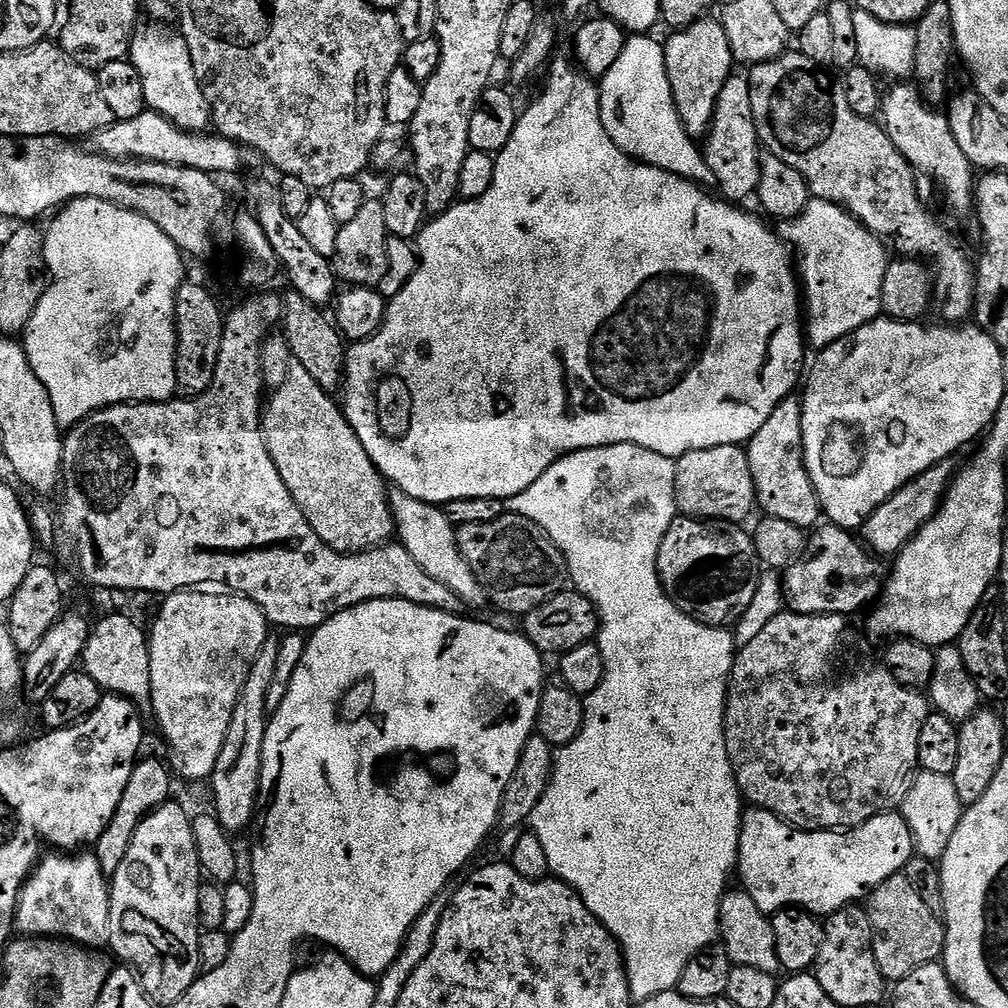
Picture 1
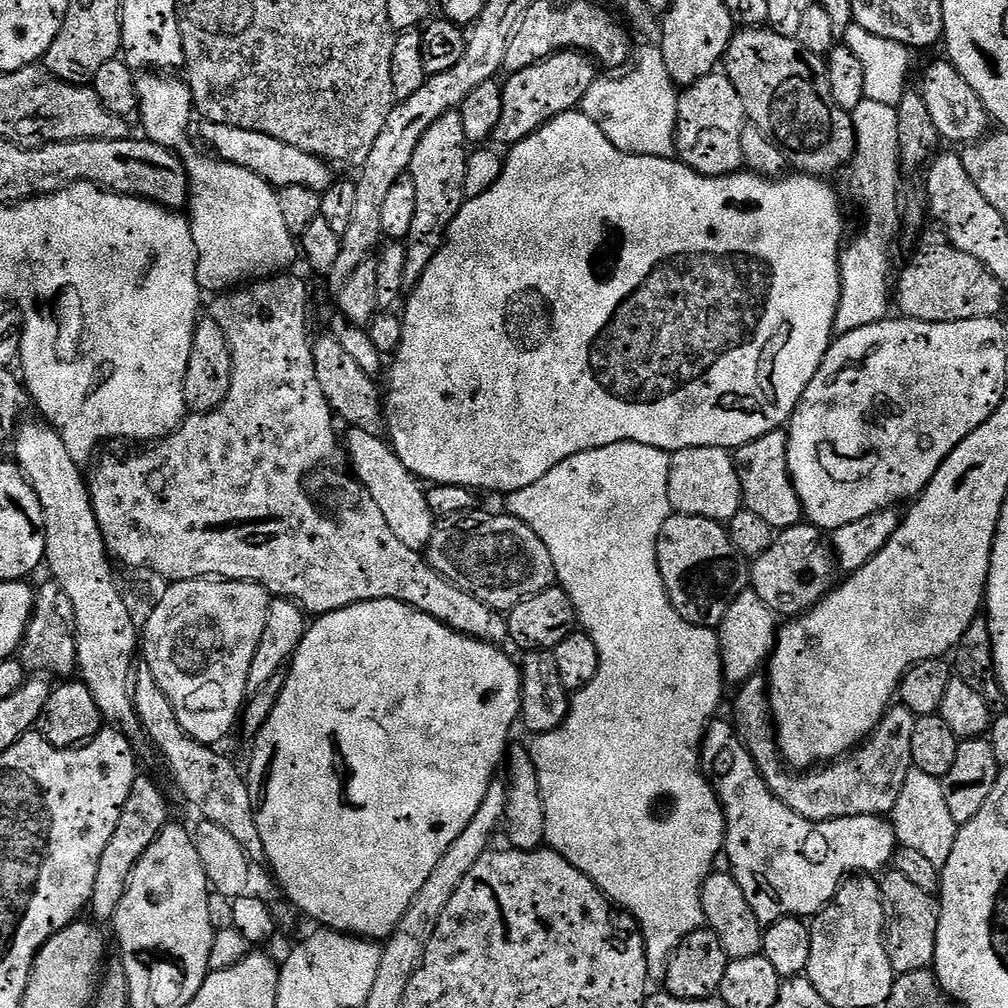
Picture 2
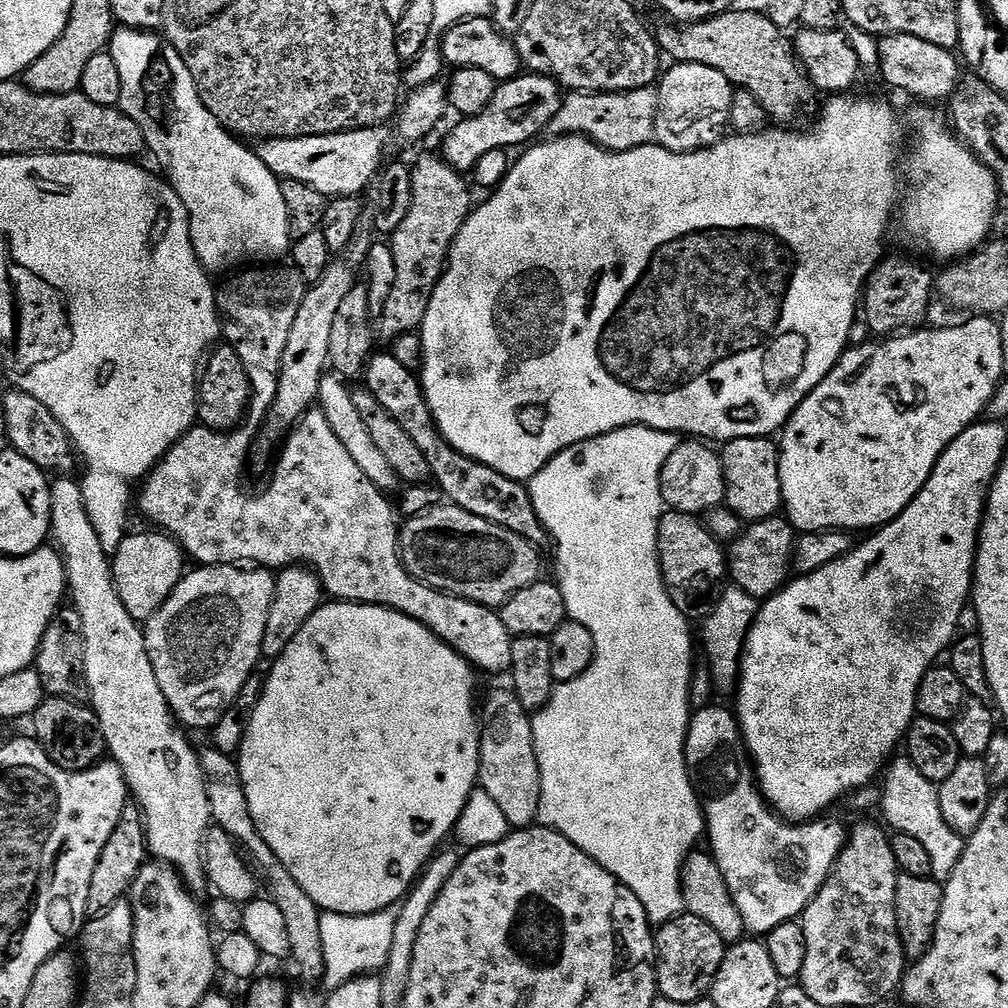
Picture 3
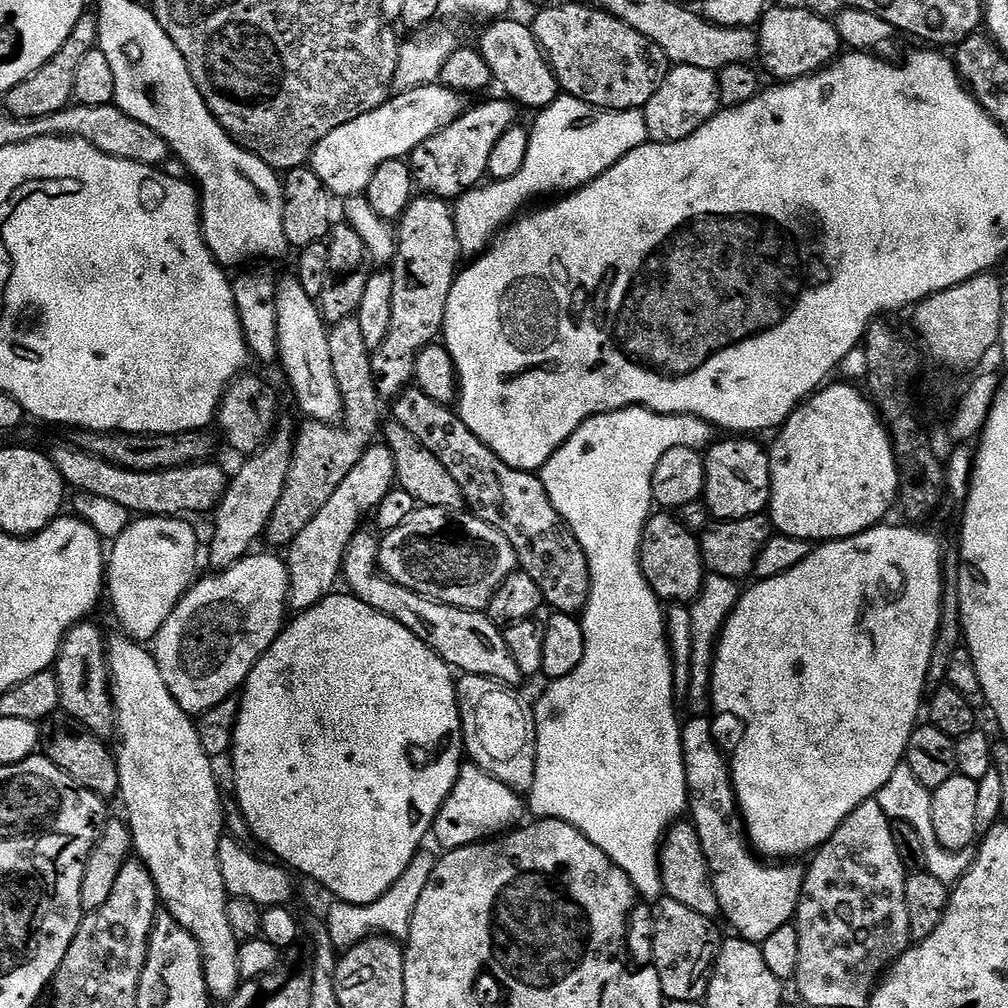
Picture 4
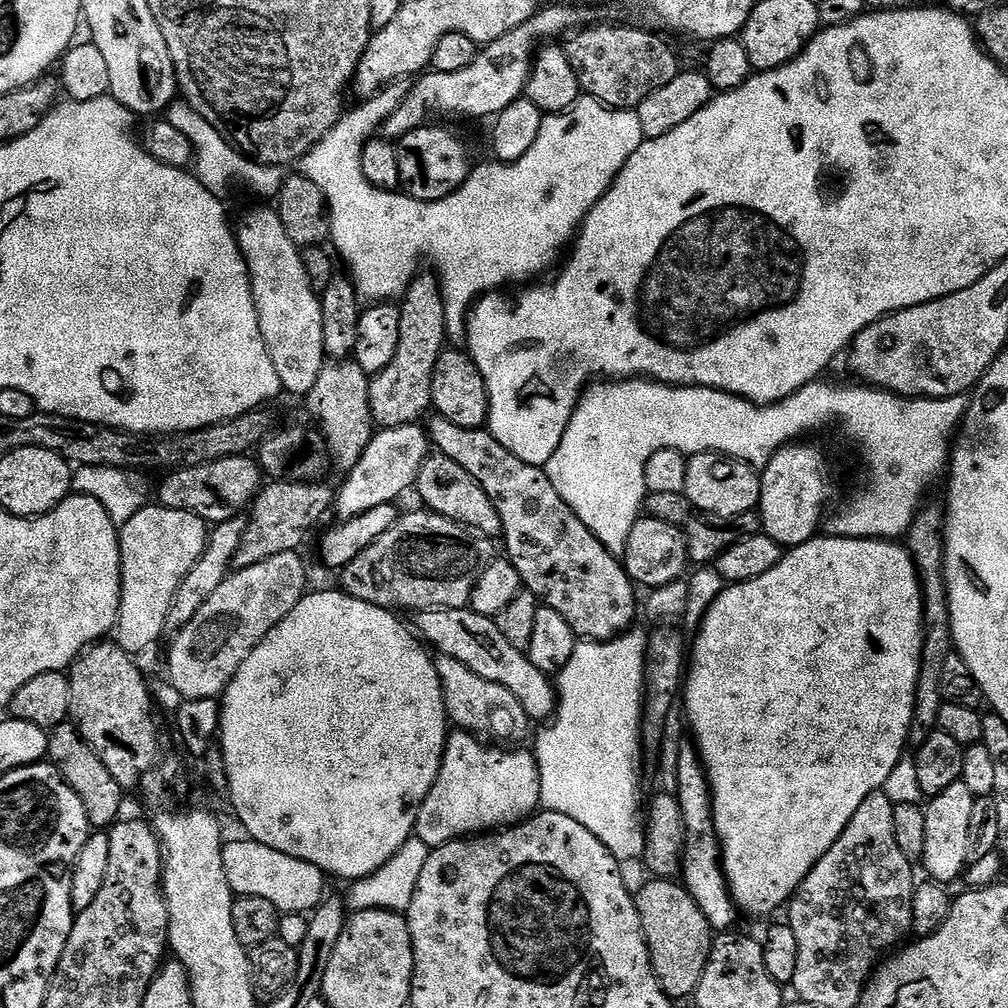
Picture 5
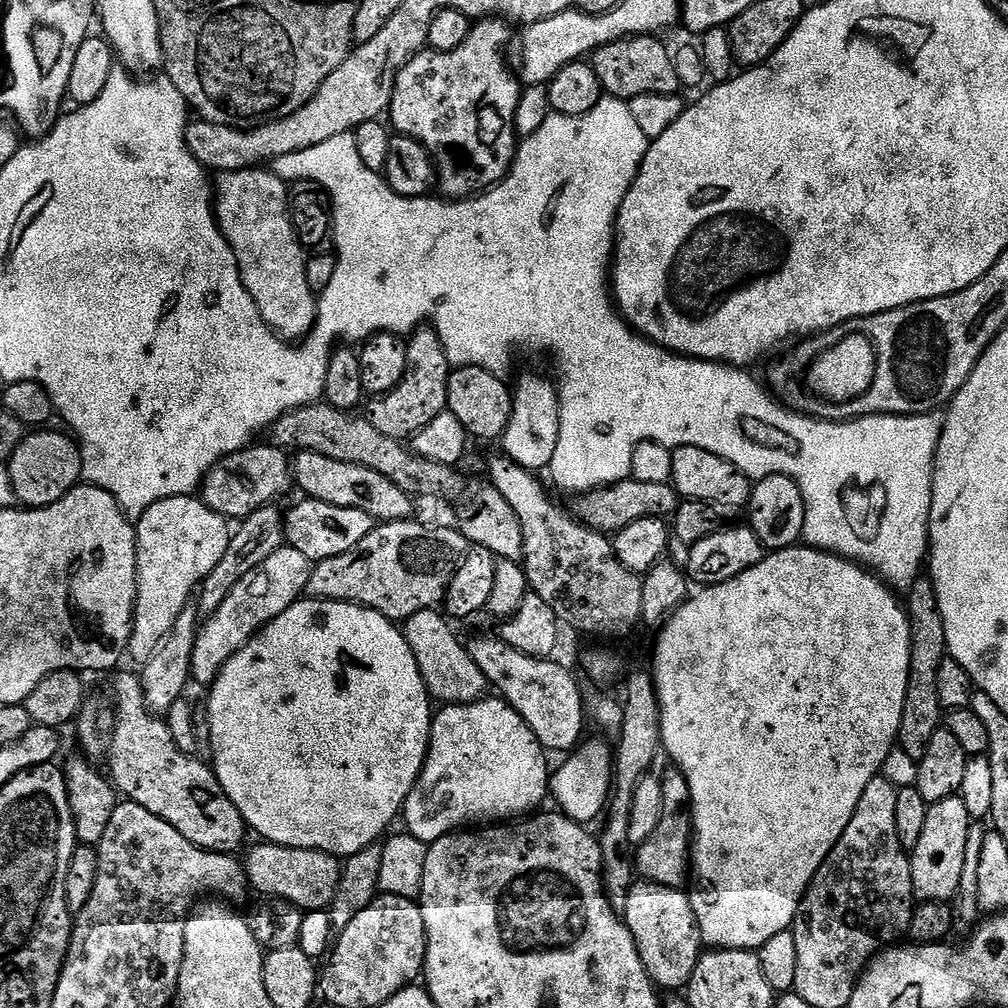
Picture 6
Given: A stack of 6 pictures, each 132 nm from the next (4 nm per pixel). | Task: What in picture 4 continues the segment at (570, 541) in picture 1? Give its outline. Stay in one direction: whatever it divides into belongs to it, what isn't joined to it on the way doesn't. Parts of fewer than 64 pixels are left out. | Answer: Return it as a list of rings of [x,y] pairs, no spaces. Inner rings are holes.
[[[623,408],[606,414],[598,414],[590,417],[578,430],[574,430],[571,438],[561,446],[539,469],[540,480],[546,486],[546,494],[550,502],[554,502],[554,510],[568,523],[568,528],[578,538],[582,550],[588,559],[590,566],[590,582],[592,589],[588,595],[588,605],[585,606],[579,617],[580,625],[586,638],[586,654],[582,654],[582,662],[578,662],[578,670],[570,670],[566,678],[558,678],[551,681],[548,689],[540,696],[540,701],[534,707],[534,719],[536,721],[536,781],[532,787],[526,804],[533,817],[545,820],[561,820],[570,826],[574,826],[602,854],[606,854],[616,865],[630,878],[632,887],[641,897],[644,896],[649,902],[655,902],[664,896],[664,887],[660,877],[660,845],[664,833],[685,815],[688,807],[688,787],[686,786],[686,770],[684,769],[684,751],[680,741],[681,717],[676,717],[678,707],[675,702],[674,674],[672,673],[672,652],[668,642],[668,630],[665,624],[665,605],[659,596],[654,594],[652,587],[646,582],[640,565],[640,543],[644,527],[648,517],[653,515],[654,501],[652,499],[652,479],[658,462],[662,462],[662,454],[666,450],[675,448],[695,448],[704,450],[713,443],[714,429],[705,420],[697,416],[663,416],[657,412],[651,412],[649,408]]]

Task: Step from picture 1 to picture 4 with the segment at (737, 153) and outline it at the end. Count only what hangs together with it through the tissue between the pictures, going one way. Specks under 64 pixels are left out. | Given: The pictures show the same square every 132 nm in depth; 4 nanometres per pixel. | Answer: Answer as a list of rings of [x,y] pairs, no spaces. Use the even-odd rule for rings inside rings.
[[[677,64],[672,66],[668,77],[658,87],[658,92],[642,109],[646,118],[646,130],[649,141],[658,144],[672,144],[676,140],[694,134],[708,119],[716,115],[720,108],[717,73],[710,70],[698,70],[698,66]]]

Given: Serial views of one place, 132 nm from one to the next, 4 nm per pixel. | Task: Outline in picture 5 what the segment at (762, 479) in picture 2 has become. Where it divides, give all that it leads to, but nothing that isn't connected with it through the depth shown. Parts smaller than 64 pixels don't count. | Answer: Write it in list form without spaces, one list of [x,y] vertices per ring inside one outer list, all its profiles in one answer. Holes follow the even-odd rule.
[[[697,452],[688,456],[683,493],[697,513],[720,522],[732,522],[728,520],[736,520],[747,512],[757,511],[760,502],[760,472],[746,462],[725,456],[722,452]]]

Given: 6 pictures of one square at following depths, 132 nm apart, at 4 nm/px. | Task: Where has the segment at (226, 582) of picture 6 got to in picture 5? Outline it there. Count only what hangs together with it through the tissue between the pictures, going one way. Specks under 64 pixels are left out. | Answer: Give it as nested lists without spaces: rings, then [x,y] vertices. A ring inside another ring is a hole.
[[[268,482],[260,489],[260,495],[252,501],[250,513],[247,515],[246,534],[242,534],[242,542],[238,546],[238,554],[234,554],[233,569],[246,566],[258,566],[258,562],[266,562],[274,554],[286,554],[303,549],[304,539],[312,532],[312,527],[323,518],[334,504],[333,489],[327,488],[324,482],[293,484],[291,482]]]

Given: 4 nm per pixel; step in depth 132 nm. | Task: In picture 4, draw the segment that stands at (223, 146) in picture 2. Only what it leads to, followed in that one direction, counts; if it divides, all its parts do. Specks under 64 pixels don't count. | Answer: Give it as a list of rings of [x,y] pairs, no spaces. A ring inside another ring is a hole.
[[[439,82],[397,92],[389,96],[385,104],[370,110],[370,114],[362,114],[354,118],[354,122],[330,130],[312,152],[311,170],[322,178],[333,197],[351,198],[367,193],[370,178],[374,178],[382,162],[411,157],[414,149],[422,146],[426,138],[434,138],[438,130],[446,130],[450,122],[466,111],[464,100],[465,93],[450,90]]]

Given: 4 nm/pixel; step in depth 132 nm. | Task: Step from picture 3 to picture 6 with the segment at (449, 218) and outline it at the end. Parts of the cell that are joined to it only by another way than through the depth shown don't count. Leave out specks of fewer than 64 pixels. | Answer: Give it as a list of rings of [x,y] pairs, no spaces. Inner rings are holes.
[[[417,328],[407,337],[406,343],[408,369],[402,382],[385,396],[369,399],[366,404],[370,426],[374,426],[381,434],[386,434],[386,438],[394,438],[401,442],[411,441],[422,429],[430,426],[430,422],[434,422],[438,414],[448,411],[448,379],[454,371],[453,365],[449,364],[446,358],[442,338],[438,338],[435,328]]]

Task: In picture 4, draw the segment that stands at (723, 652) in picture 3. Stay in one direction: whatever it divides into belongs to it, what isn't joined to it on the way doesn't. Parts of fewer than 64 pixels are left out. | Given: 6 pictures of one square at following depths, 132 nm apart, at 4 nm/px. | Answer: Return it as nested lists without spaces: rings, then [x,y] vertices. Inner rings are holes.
[[[709,573],[703,582],[699,598],[689,607],[692,618],[691,680],[686,710],[693,716],[705,716],[711,711],[712,668],[716,645],[728,616],[739,600],[740,586],[737,581]]]

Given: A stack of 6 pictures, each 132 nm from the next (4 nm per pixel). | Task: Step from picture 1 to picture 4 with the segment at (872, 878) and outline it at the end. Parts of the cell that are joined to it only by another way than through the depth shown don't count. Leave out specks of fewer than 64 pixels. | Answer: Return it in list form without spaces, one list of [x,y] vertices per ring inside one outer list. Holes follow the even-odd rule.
[[[707,715],[693,716],[685,719],[680,729],[688,787],[687,811],[698,830],[698,838],[702,838],[720,916],[728,919],[739,939],[761,945],[774,930],[782,930],[782,926],[793,923],[805,869],[799,868],[796,862],[765,862],[754,851],[740,815],[740,803],[736,801],[729,757],[716,745],[709,720]]]

